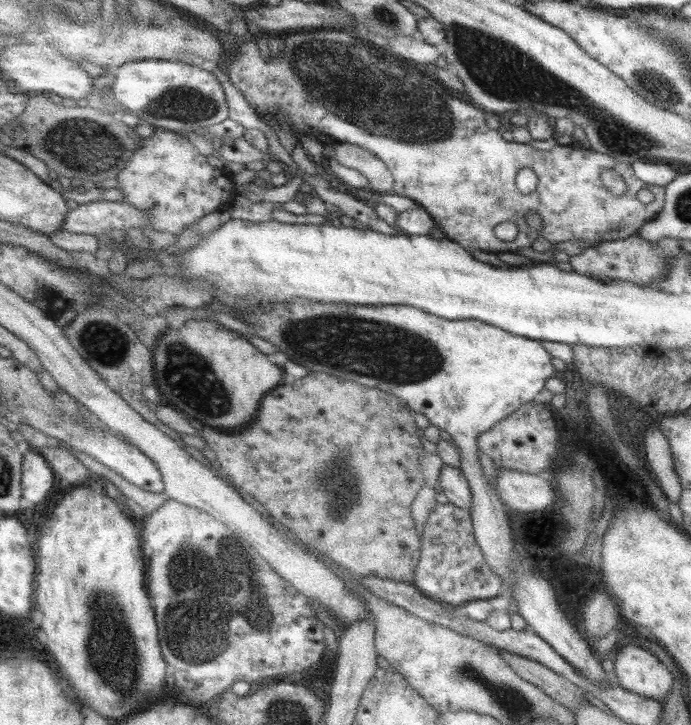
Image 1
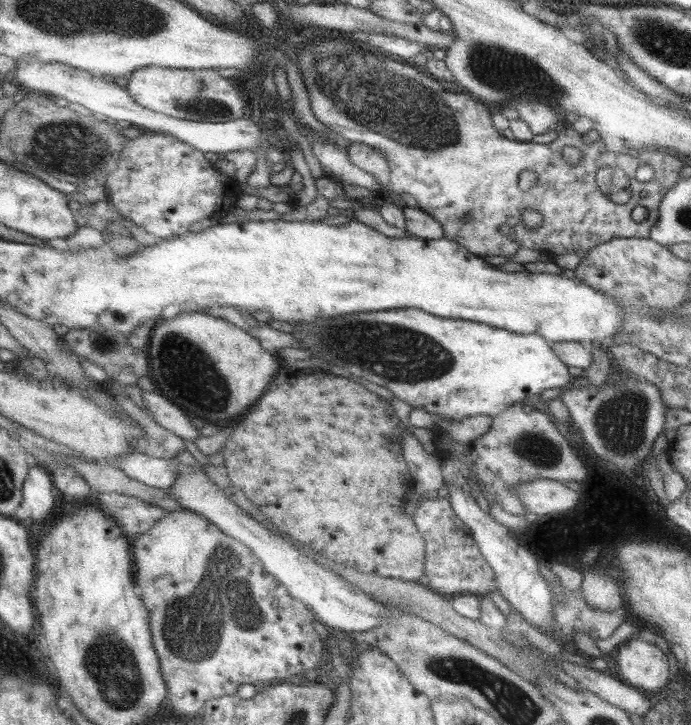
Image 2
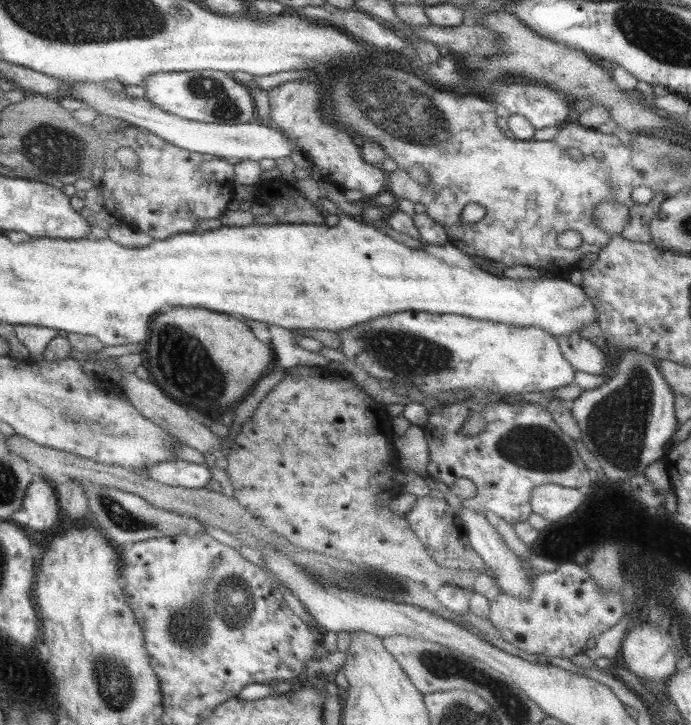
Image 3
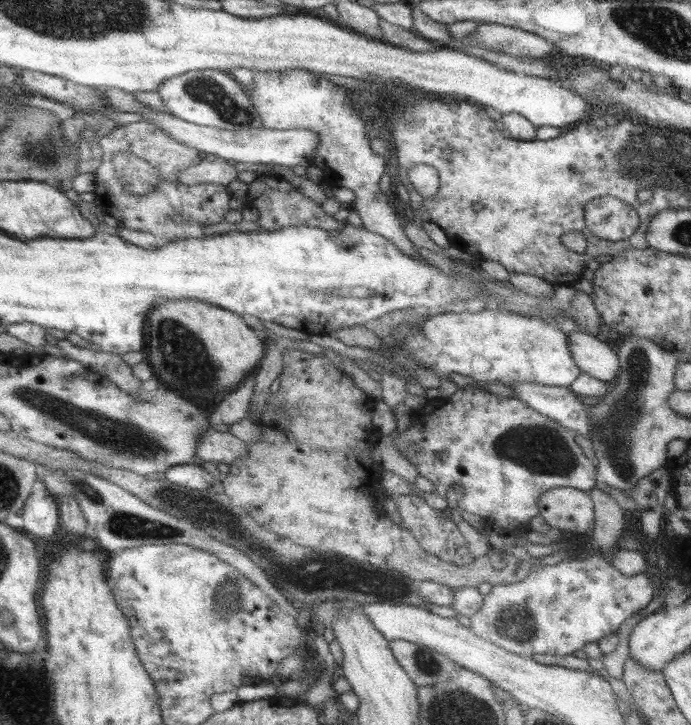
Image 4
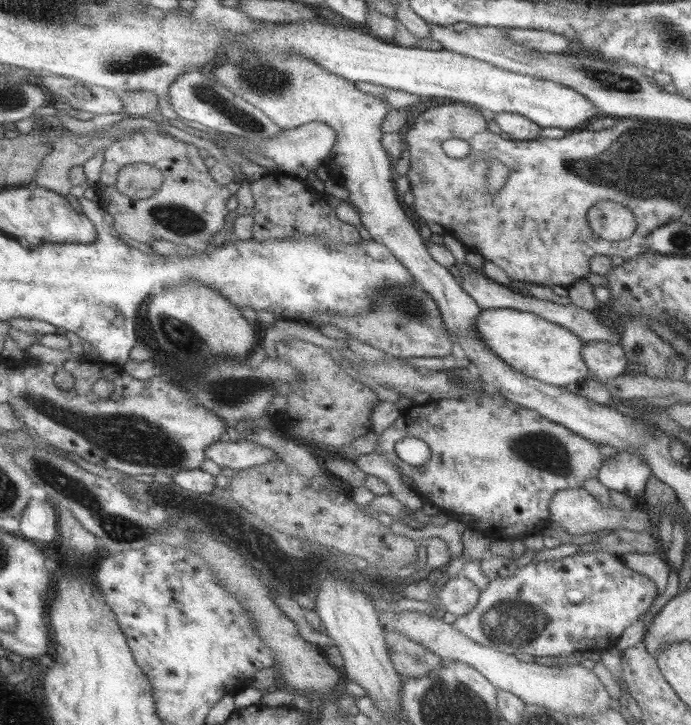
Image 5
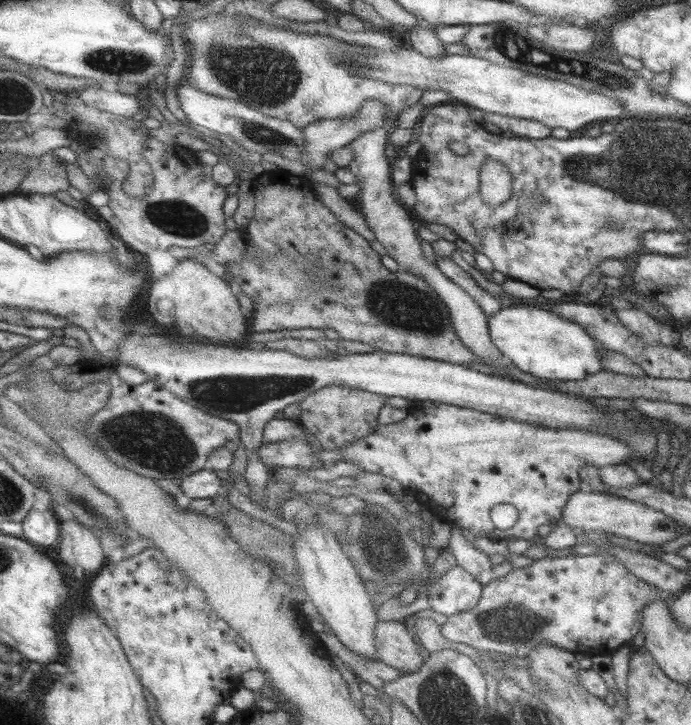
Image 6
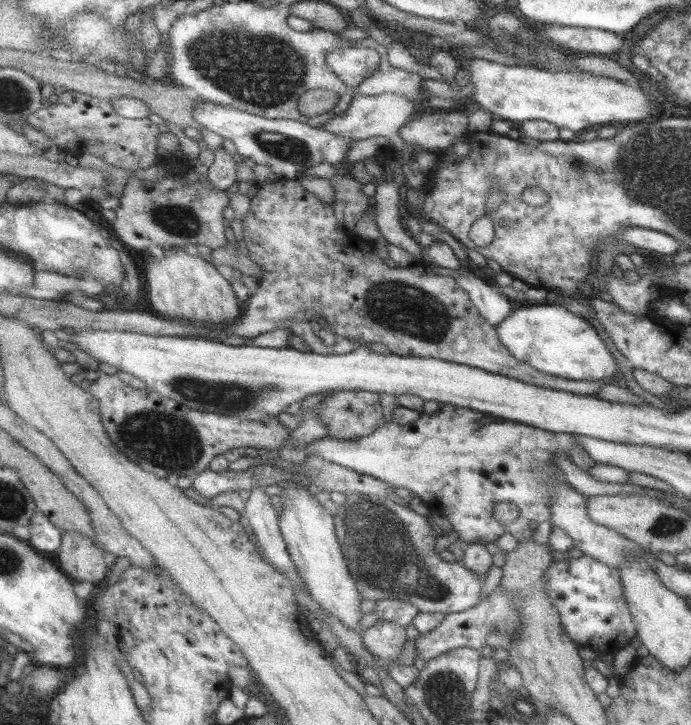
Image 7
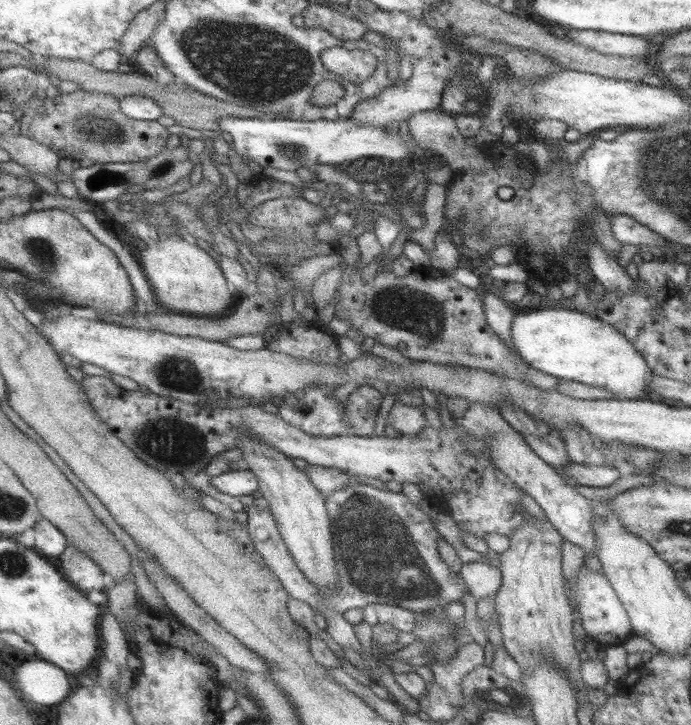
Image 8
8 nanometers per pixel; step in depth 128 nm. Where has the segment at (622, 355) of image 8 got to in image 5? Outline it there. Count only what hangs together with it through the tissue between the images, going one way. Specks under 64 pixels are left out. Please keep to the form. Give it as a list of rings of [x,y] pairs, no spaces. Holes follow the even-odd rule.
[[[511,308],[483,309],[476,326],[481,339],[485,339],[493,353],[527,376],[567,388],[590,377],[586,364],[581,360],[584,340],[540,315]]]

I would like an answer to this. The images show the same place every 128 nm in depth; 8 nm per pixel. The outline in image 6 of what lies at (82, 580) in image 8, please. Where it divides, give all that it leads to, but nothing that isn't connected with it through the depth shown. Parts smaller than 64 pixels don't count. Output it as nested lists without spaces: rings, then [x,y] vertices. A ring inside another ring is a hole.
[[[75,518],[61,522],[62,538],[59,554],[71,568],[99,572],[108,562],[102,540],[95,530],[83,526]]]

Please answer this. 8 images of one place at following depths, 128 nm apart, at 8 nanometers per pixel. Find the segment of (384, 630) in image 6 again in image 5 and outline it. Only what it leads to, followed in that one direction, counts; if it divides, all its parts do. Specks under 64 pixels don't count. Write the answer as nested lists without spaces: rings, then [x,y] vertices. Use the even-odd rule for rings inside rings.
[[[387,630],[386,639],[396,669],[403,677],[419,678],[441,668],[442,657],[408,636]]]

